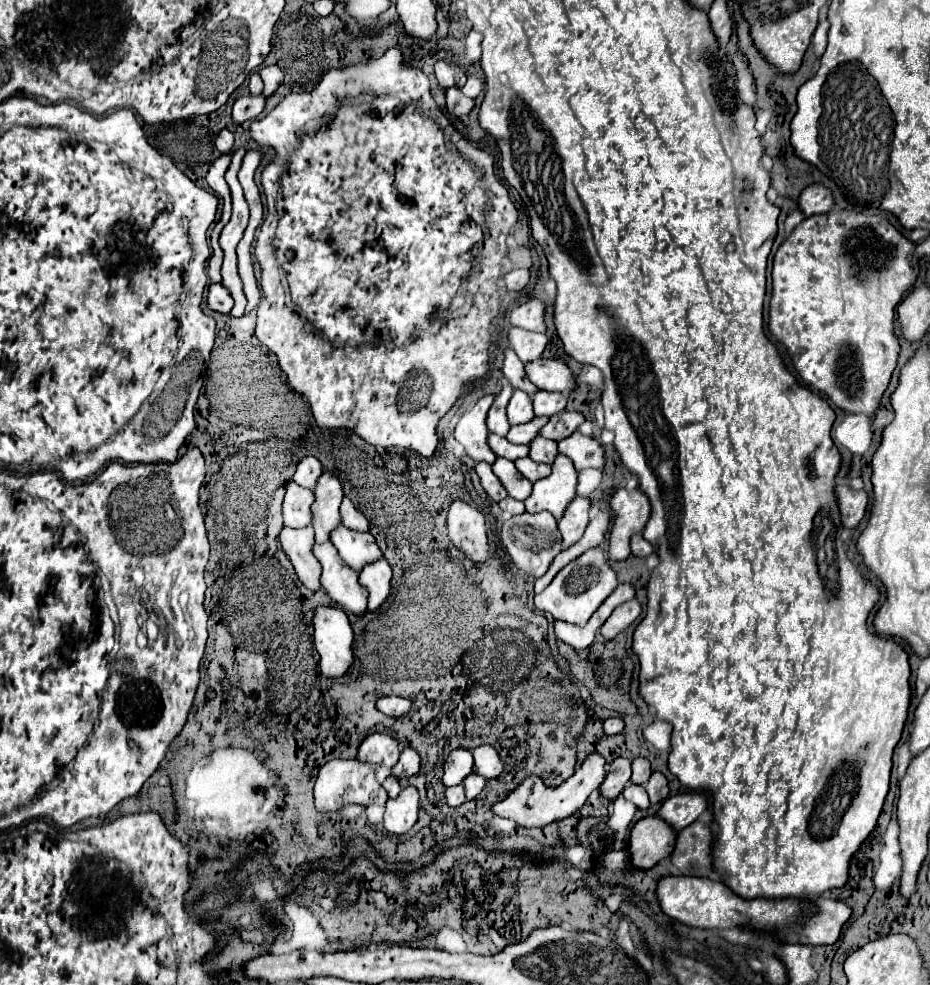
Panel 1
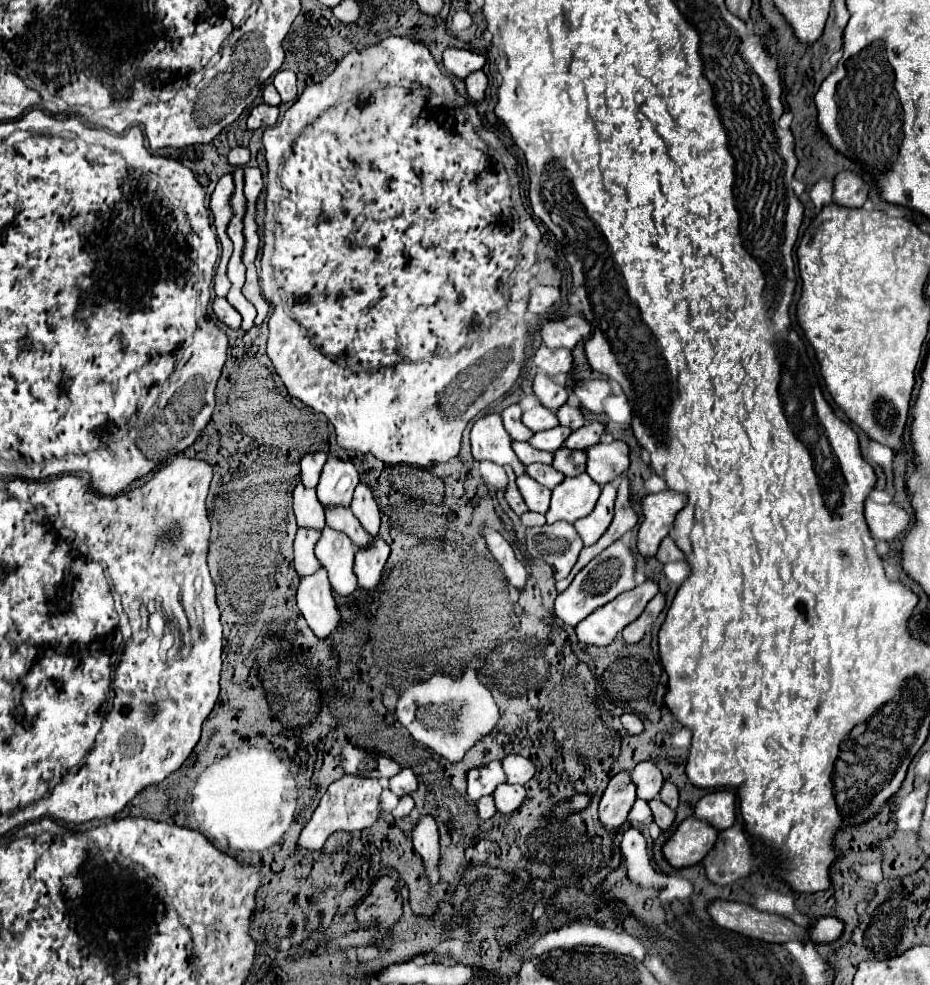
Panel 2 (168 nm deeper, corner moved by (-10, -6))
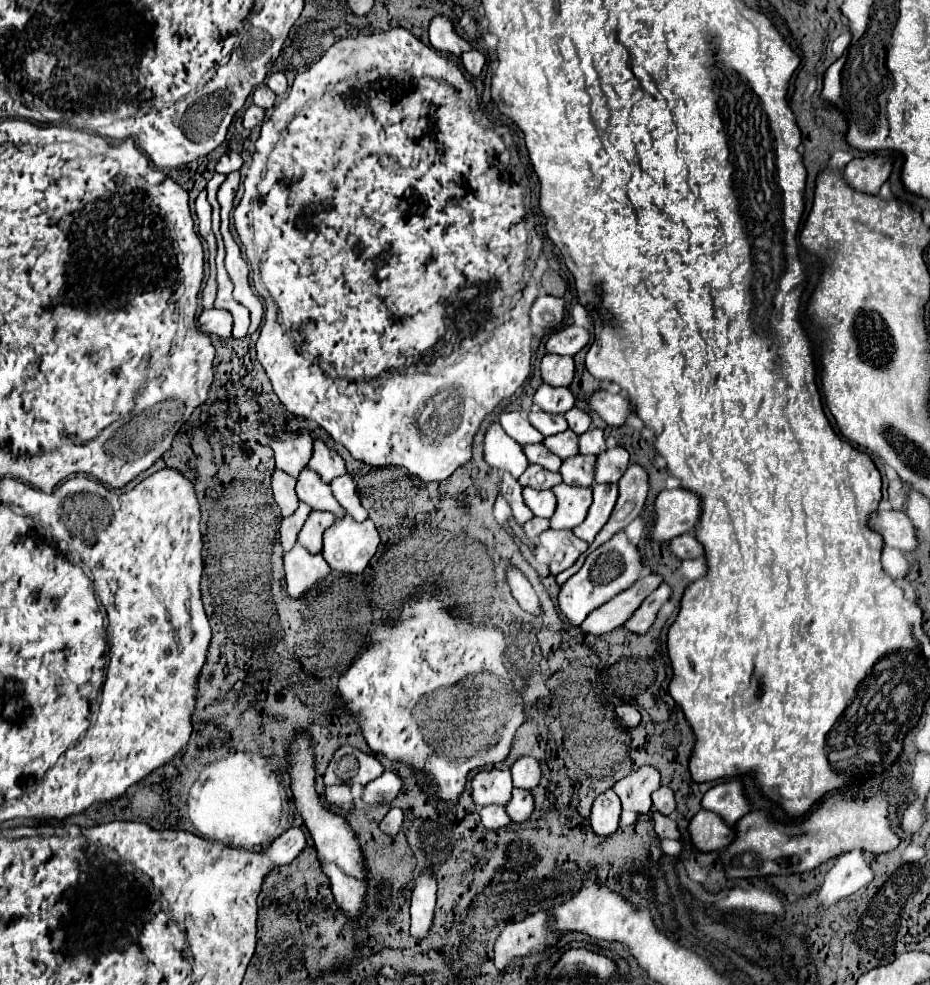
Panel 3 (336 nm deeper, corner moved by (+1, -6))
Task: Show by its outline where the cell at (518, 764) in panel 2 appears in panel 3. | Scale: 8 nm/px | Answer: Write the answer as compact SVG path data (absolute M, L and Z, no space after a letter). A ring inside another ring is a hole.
M518 758L510 766L510 774L512 774L512 784L516 788L532 790L540 782L540 766L538 766L538 760L534 760L534 758Z

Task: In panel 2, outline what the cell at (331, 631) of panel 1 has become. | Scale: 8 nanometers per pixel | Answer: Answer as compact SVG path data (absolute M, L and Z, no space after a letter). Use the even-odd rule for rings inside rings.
M319 568L311 576L301 576L301 584L297 588L297 606L309 628L319 638L327 638L339 626L341 614L335 606L325 568Z

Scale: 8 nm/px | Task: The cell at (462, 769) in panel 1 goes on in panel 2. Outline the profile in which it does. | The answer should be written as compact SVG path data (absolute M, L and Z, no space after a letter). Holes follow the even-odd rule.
M489 762L487 766L473 768L467 774L467 794L471 800L493 794L499 784L505 784L505 772L501 770L501 762Z

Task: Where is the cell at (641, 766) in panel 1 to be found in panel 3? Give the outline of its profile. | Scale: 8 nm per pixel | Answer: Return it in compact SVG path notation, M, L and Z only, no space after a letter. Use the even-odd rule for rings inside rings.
M642 766L614 784L624 810L634 810L638 814L648 814L652 808L650 794L660 788L660 774L652 766Z

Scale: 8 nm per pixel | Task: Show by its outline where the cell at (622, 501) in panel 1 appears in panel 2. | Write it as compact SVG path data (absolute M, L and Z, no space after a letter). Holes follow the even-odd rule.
M663 490L643 498L645 520L639 528L637 542L641 556L657 554L657 546L665 536L669 536L679 510L685 508L685 502L687 502L685 494L677 494L673 490Z

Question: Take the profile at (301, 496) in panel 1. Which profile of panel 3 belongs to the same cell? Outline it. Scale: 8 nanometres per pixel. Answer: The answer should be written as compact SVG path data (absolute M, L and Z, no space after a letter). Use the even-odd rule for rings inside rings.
M274 470L272 474L272 492L274 492L274 500L282 510L282 516L288 518L296 512L300 500L296 494L296 478L290 478L286 472L282 470Z

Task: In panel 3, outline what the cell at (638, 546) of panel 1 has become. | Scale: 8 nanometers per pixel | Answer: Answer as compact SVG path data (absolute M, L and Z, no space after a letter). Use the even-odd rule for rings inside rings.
M686 532L682 536L676 536L668 542L668 552L676 556L678 560L688 560L688 558L702 558L702 546L698 546L696 538L692 532Z

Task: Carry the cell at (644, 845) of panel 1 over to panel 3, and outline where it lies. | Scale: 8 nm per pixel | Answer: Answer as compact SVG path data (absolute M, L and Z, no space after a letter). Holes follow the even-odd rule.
M700 810L688 824L692 846L698 852L722 850L734 840L734 828L726 826L722 818L714 812Z

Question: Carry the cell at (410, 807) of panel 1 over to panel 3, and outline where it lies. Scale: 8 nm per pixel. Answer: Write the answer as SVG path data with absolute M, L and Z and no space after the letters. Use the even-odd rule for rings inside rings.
M422 872L416 880L410 900L410 914L412 914L412 936L422 938L428 934L432 918L434 918L434 904L436 904L436 880L432 874Z

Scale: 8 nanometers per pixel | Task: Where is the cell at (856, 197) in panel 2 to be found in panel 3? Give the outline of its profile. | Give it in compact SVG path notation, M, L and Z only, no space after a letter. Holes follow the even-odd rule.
M854 158L842 170L842 178L850 188L864 194L878 194L880 186L886 182L892 164L886 158Z

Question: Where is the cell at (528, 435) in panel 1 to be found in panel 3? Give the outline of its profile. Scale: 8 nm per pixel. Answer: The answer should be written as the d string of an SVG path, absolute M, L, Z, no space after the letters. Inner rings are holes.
M564 430L564 432L558 432L554 436L546 436L542 440L542 444L556 456L560 458L570 458L570 456L576 456L578 454L578 436L572 432L572 430Z

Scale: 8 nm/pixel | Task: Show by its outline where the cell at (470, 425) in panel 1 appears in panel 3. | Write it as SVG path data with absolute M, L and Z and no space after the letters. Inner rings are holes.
M492 422L484 434L484 460L492 468L510 472L514 478L528 466L526 456L522 456L522 446L514 442L498 422Z

